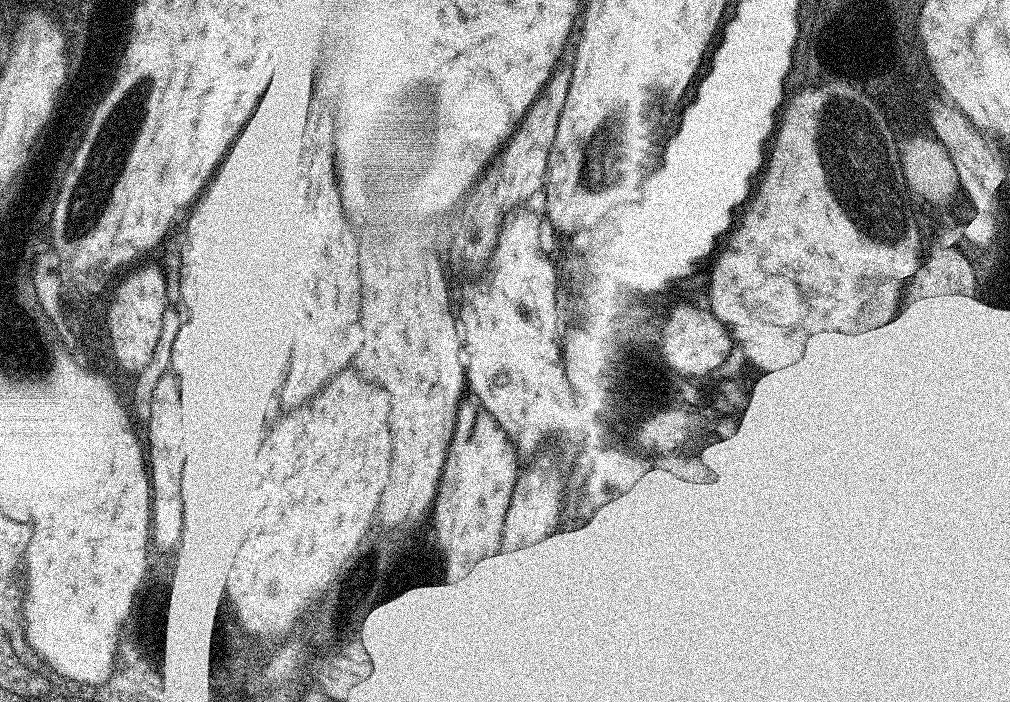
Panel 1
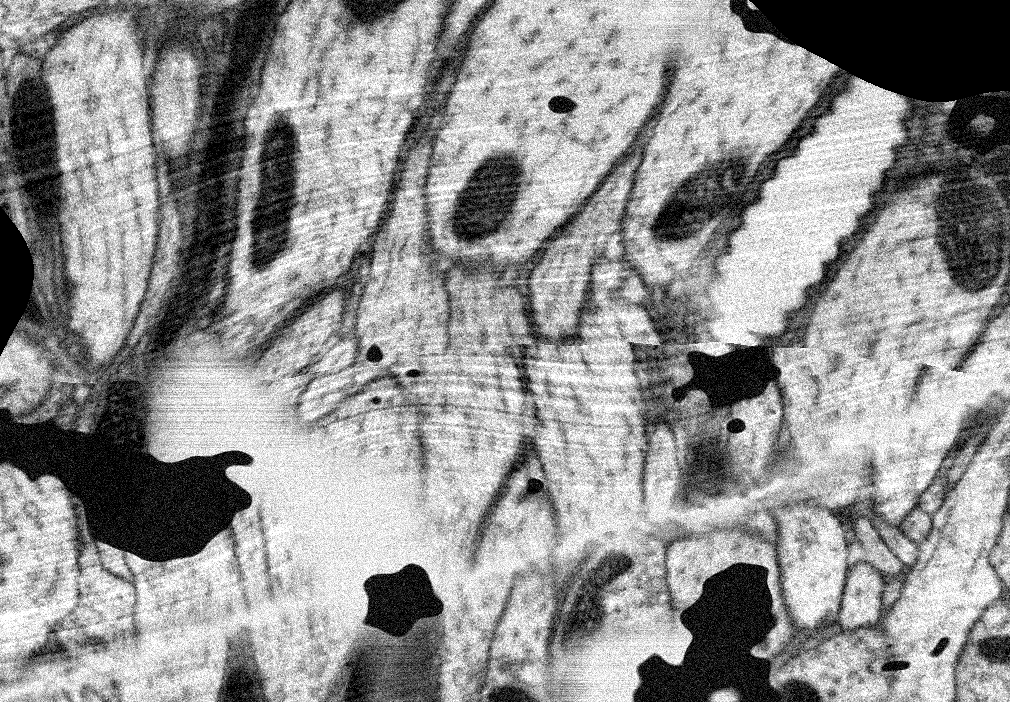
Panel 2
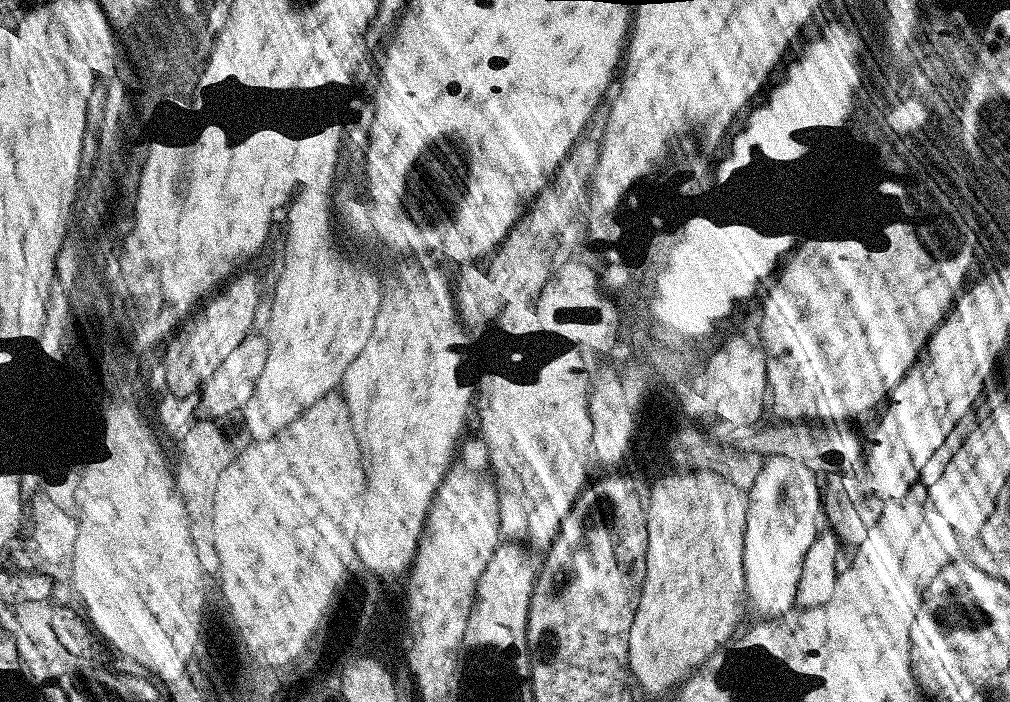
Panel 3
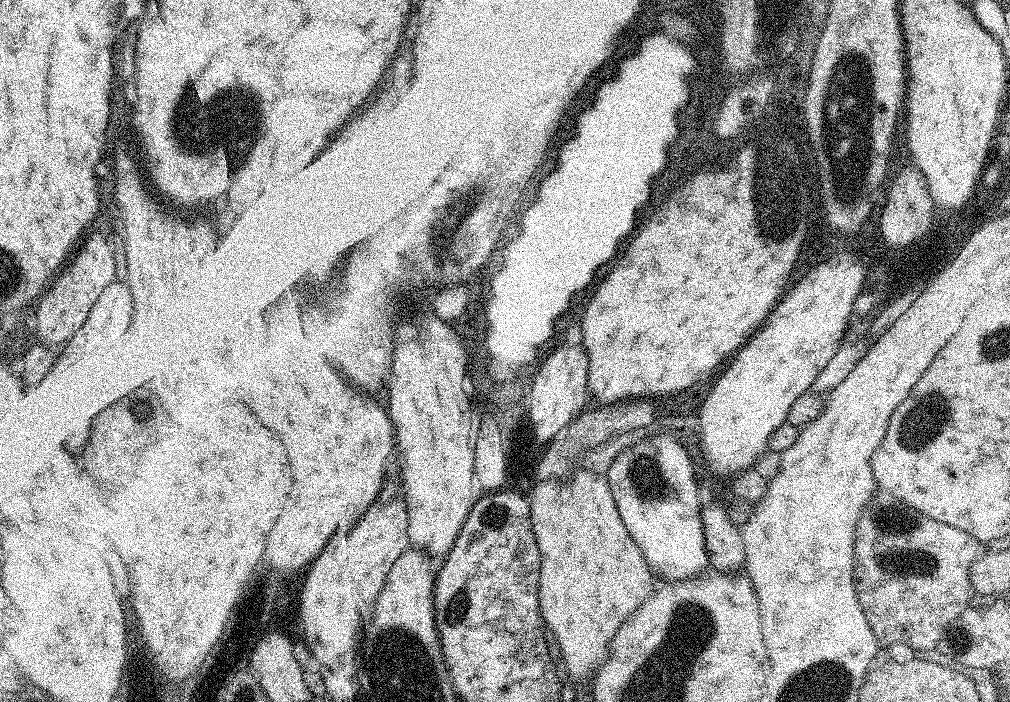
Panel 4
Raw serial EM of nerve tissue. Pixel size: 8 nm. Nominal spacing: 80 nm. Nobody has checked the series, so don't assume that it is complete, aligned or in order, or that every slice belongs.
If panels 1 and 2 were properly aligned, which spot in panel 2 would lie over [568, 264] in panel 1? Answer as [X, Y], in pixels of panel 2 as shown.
[669, 311]

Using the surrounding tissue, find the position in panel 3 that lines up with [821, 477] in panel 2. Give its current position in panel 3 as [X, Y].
[827, 439]

